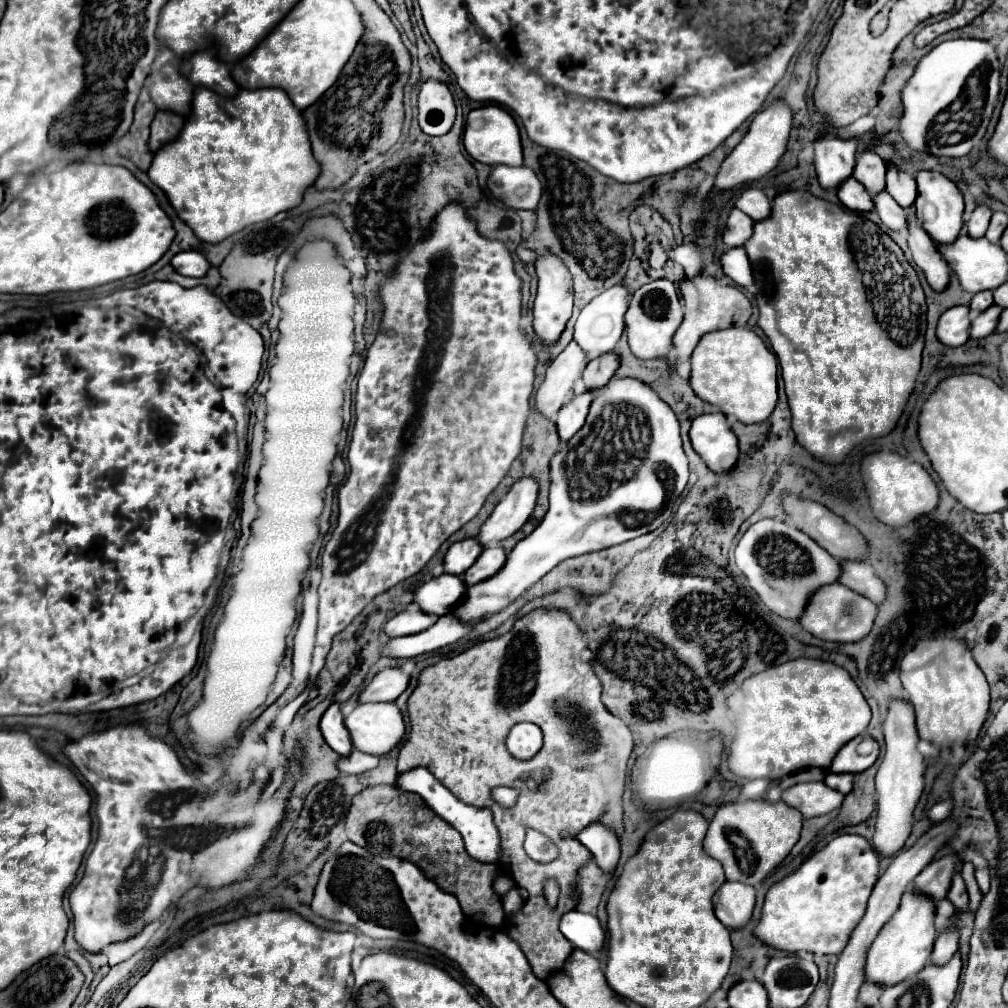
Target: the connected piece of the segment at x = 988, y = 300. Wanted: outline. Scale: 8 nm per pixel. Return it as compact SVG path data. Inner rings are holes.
M989 290L977 292L977 294L973 296L971 304L969 304L969 308L971 308L973 314L979 314L979 312L983 312L983 310L989 308L989 306L993 306L993 292L989 292Z

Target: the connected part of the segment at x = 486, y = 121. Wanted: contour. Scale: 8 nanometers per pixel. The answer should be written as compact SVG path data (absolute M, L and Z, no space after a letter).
M495 104L469 112L463 144L465 144L465 150L477 162L483 162L483 164L489 164L489 166L497 166L497 164L523 166L523 150L521 150L519 128L517 128L515 120L511 118L511 114L505 112L503 108L495 106Z

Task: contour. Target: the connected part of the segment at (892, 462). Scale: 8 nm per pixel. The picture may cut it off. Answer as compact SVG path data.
M877 452L863 460L863 476L865 486L871 496L871 508L875 518L889 526L909 524L909 520L917 520L917 516L929 516L939 500L939 488L929 476L929 472L917 464L907 462L903 456L893 452Z

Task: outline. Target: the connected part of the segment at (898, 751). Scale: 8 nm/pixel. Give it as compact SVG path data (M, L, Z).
M893 700L889 704L889 714L885 718L885 758L879 766L875 778L875 794L877 794L877 822L873 834L873 848L879 856L891 858L903 850L911 828L913 828L913 810L923 792L923 756L917 750L917 728L915 728L915 712L911 704L903 700Z

